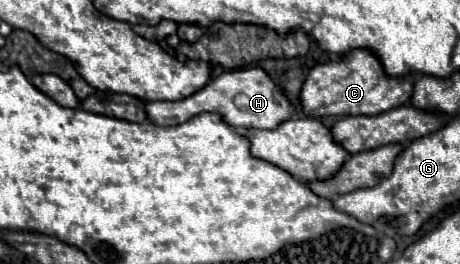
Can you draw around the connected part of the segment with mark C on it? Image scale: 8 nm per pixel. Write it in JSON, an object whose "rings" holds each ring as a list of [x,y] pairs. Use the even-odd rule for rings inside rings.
{"rings":[[[355,49],[349,55],[323,63],[311,69],[307,75],[299,101],[307,117],[329,115],[379,115],[389,109],[409,103],[413,91],[413,77],[389,77],[385,75],[379,59],[367,49]]]}

